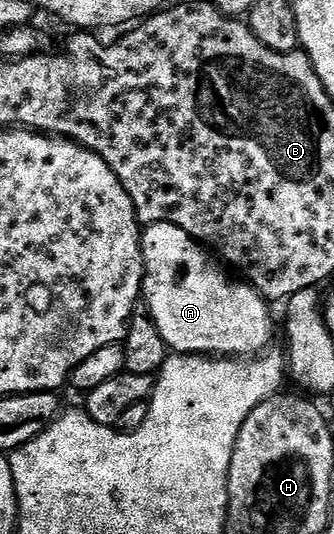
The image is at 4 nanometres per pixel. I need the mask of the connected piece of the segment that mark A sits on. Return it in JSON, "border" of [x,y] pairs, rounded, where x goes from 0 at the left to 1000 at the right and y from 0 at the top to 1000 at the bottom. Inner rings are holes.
{"border":[[[497,416],[434,423],[422,440],[422,470],[434,489],[428,564],[464,599],[464,614],[476,614],[476,629],[488,629],[509,657],[605,667],[769,667],[808,646],[802,640],[817,633],[808,567],[743,528],[707,519],[683,521],[671,513],[677,507],[620,474],[617,463],[560,442],[548,427]]]}

